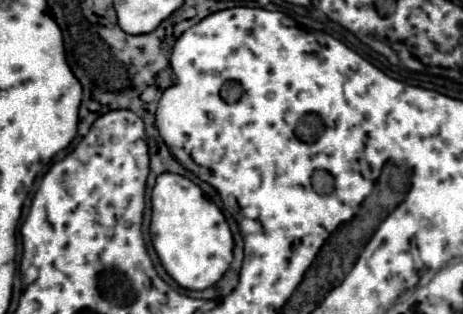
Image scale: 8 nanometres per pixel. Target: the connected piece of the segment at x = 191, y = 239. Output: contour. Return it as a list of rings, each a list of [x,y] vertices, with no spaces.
[[[161,173],[157,177],[151,193],[151,241],[153,247],[165,267],[165,271],[177,281],[177,285],[185,287],[185,289],[207,289],[211,285],[215,285],[223,273],[229,269],[231,261],[233,261],[233,237],[229,231],[229,225],[221,213],[221,209],[211,203],[209,199],[205,199],[203,191],[189,181],[183,175],[173,175],[173,173]]]

